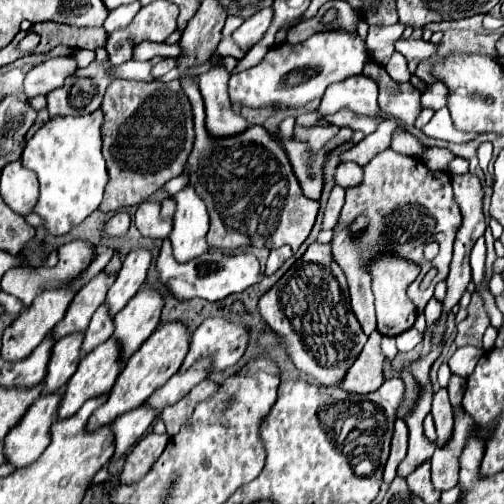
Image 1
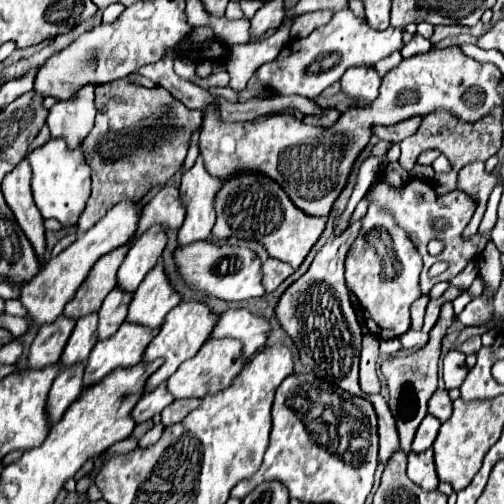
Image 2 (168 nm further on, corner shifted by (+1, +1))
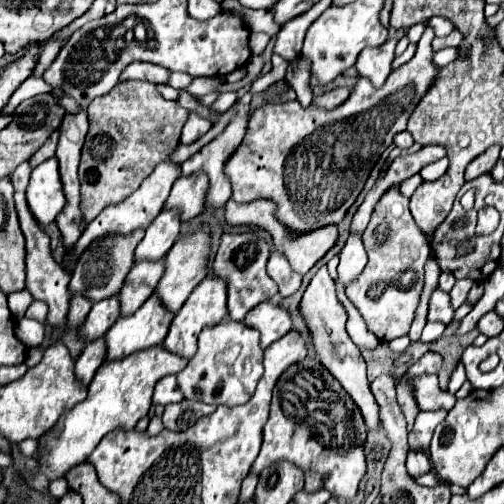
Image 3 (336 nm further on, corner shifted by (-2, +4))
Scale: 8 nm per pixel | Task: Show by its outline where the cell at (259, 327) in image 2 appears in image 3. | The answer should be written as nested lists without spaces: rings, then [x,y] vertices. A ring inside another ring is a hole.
[[[263,302],[261,306],[253,308],[249,312],[249,318],[245,318],[245,324],[261,332],[263,350],[293,328],[289,312],[283,306],[279,306],[277,302]]]

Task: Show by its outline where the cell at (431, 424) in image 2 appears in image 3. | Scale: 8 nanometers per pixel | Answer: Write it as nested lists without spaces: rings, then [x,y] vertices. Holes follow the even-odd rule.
[[[443,408],[433,410],[433,412],[419,412],[419,416],[417,416],[417,420],[415,420],[415,426],[413,426],[413,430],[409,432],[409,446],[411,446],[411,450],[429,446],[435,426],[437,426],[445,416],[447,416],[447,412],[445,412]]]

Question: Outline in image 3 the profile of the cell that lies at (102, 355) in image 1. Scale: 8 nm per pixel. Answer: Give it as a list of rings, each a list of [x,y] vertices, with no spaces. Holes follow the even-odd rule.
[[[153,294],[135,314],[121,316],[105,334],[107,360],[119,360],[137,350],[161,344],[173,316],[175,314],[163,306],[161,298]]]

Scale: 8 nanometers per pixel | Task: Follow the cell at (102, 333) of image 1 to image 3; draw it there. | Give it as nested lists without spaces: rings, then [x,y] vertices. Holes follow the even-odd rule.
[[[139,260],[133,264],[125,286],[119,292],[121,314],[129,316],[143,306],[143,302],[153,294],[157,282],[165,272],[165,260]]]

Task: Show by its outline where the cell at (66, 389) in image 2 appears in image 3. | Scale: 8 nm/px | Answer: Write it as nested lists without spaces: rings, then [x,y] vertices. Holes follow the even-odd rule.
[[[97,338],[85,344],[81,356],[75,360],[75,376],[83,382],[89,384],[91,378],[95,376],[97,368],[105,362],[105,338]]]

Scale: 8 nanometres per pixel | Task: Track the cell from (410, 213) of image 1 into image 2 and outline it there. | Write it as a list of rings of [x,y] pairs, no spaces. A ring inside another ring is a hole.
[[[378,175],[374,179],[374,183],[370,185],[368,193],[364,195],[364,199],[370,205],[378,205],[382,209],[390,209],[390,213],[396,219],[396,223],[408,233],[410,241],[414,243],[414,247],[422,255],[422,259],[424,259],[424,269],[422,269],[422,275],[420,275],[420,291],[422,291],[422,295],[428,295],[428,291],[432,289],[434,283],[450,281],[454,275],[458,275],[470,259],[474,259],[478,253],[482,253],[482,245],[486,245],[486,241],[490,239],[488,233],[486,233],[484,237],[474,235],[470,241],[462,241],[462,229],[468,225],[468,221],[470,221],[470,217],[474,213],[474,199],[466,197],[458,189],[454,189],[452,193],[436,195],[436,189],[434,189],[432,181],[428,181],[428,179],[410,179],[408,183],[404,183],[400,187],[392,187],[392,185],[388,185],[382,179],[382,175]],[[432,239],[438,239],[438,241],[444,243],[444,251],[440,255],[436,255],[436,257],[432,257],[426,251],[426,245]],[[436,261],[446,261],[450,265],[448,265],[448,269],[442,275],[432,279],[432,277],[428,277],[428,269]]]

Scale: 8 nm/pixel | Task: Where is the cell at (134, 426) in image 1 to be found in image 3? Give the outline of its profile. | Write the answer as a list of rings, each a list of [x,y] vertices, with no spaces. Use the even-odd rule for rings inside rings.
[[[165,376],[157,382],[155,386],[155,394],[153,394],[153,404],[173,404],[173,402],[181,402],[183,394],[177,386],[177,378],[175,376]]]

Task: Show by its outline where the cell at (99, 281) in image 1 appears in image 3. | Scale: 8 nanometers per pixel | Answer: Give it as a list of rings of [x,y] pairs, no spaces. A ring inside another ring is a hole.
[[[133,230],[131,234],[123,234],[123,236],[121,234],[103,234],[103,236],[95,238],[87,246],[87,250],[79,256],[77,268],[71,274],[69,292],[85,294],[85,296],[89,296],[91,302],[97,302],[97,300],[117,294],[135,262],[133,252],[135,252],[135,246],[141,242],[143,234],[145,234],[145,230]]]

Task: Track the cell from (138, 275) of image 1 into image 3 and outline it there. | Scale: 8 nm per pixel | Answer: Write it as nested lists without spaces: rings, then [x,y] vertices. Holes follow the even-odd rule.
[[[175,208],[163,210],[149,224],[145,238],[139,242],[139,246],[135,250],[135,260],[145,260],[145,258],[161,260],[175,244],[175,240],[179,236],[179,228],[181,228],[179,210],[175,210]]]

